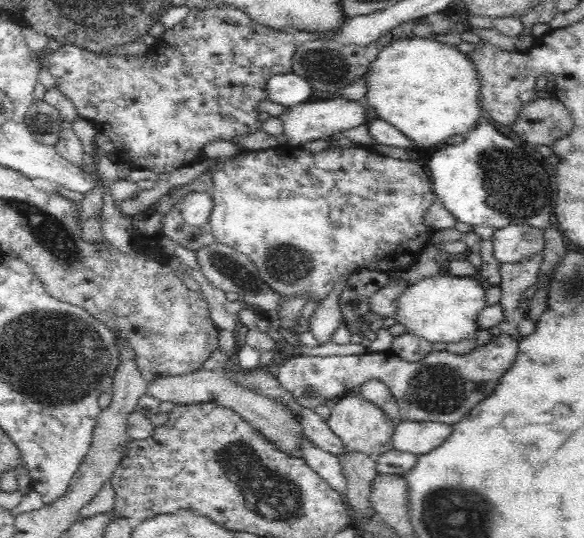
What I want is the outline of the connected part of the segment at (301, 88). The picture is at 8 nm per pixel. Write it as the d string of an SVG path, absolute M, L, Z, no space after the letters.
M292 71L271 76L266 84L267 100L282 106L302 104L309 100L311 93L310 83Z

